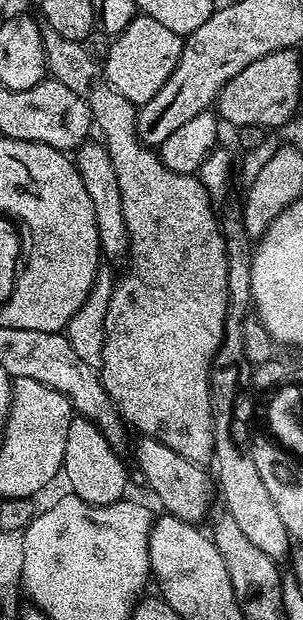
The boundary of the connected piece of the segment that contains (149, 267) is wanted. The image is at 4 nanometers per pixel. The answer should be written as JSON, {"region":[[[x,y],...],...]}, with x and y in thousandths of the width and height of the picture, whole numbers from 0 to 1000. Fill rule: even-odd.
{"region":[[[155,44],[135,45],[132,55],[139,56],[139,76],[152,89],[158,111],[172,115],[185,111],[178,127],[191,134],[231,140],[231,147],[244,147],[244,153],[267,165],[281,163],[290,168],[281,169],[287,181],[304,184],[314,206],[320,210],[330,206],[333,218],[347,221],[340,226],[350,229],[363,256],[376,263],[376,277],[389,282],[389,303],[403,308],[403,353],[416,353],[416,373],[422,374],[422,405],[416,410],[422,429],[413,431],[409,442],[389,447],[389,452],[373,458],[370,481],[350,495],[337,587],[323,597],[330,615],[343,619],[343,629],[356,634],[356,640],[383,652],[383,660],[399,673],[432,690],[439,685],[442,690],[465,692],[459,695],[465,700],[548,715],[548,721],[561,721],[561,727],[574,727],[614,740],[650,747],[696,745],[713,727],[713,689],[700,656],[700,592],[713,569],[726,565],[726,555],[739,545],[739,523],[752,506],[752,458],[746,456],[752,413],[746,411],[746,392],[739,390],[729,358],[719,355],[719,344],[713,350],[710,340],[700,339],[703,313],[686,310],[657,284],[561,276],[561,269],[548,269],[535,263],[528,248],[512,239],[465,231],[449,216],[452,171],[436,169],[429,160],[416,160],[416,153],[389,153],[389,147],[376,147],[370,135],[343,126],[340,110],[323,103],[323,98],[314,98],[277,81],[281,74],[267,68],[218,63],[208,56],[191,56],[191,50]]]}

